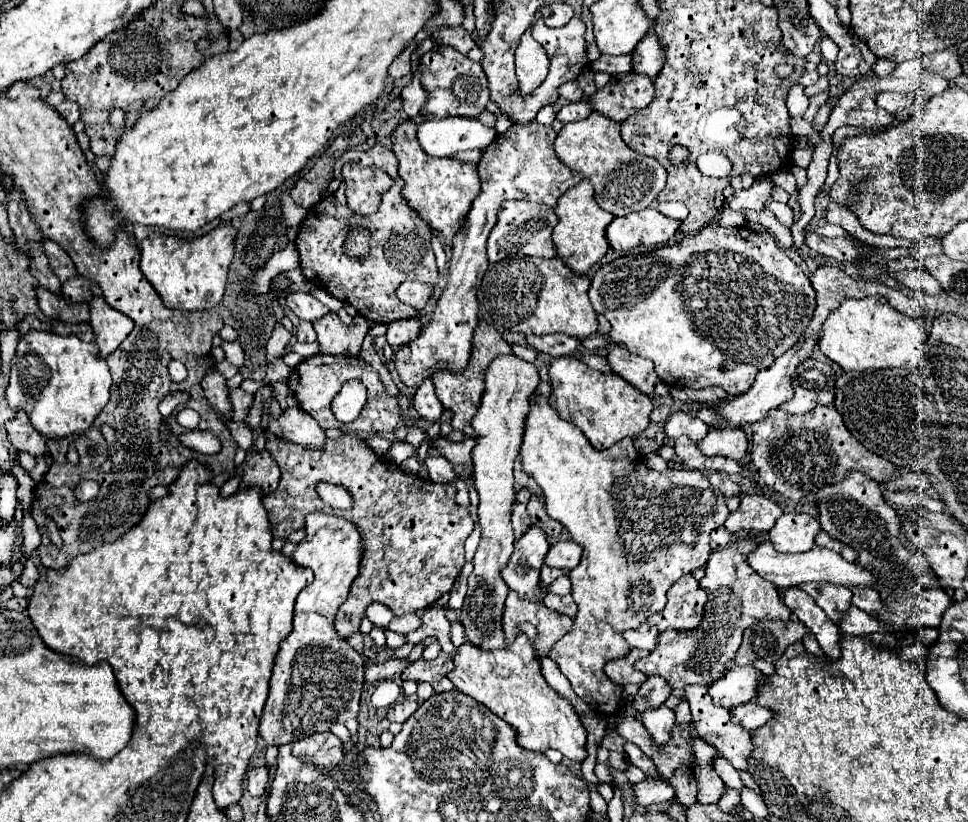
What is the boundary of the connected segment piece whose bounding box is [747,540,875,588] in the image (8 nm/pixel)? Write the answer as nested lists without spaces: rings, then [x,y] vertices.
[[[763,542],[747,558],[747,562],[751,564],[751,568],[755,572],[759,572],[761,578],[773,582],[777,588],[789,588],[789,586],[799,586],[803,582],[831,582],[831,584],[841,584],[841,586],[873,586],[873,576],[871,572],[867,572],[865,568],[851,564],[847,560],[843,560],[839,554],[825,550],[825,548],[811,548],[809,552],[803,554],[781,554],[777,550],[773,550],[771,542]]]

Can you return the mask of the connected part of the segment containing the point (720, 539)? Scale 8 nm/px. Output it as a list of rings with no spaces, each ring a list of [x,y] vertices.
[[[719,526],[719,528],[715,528],[711,532],[711,538],[713,538],[713,542],[717,542],[719,546],[729,546],[731,540],[733,540],[733,534],[727,532],[725,526]]]

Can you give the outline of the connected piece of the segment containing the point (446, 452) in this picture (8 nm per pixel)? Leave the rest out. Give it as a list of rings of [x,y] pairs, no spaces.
[[[441,438],[433,446],[439,450],[441,456],[445,456],[455,466],[455,474],[459,474],[465,480],[473,476],[473,466],[471,466],[471,450],[475,448],[473,438],[465,438],[463,442],[451,442],[447,438]]]

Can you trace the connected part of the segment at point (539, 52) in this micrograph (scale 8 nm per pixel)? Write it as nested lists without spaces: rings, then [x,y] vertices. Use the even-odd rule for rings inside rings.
[[[532,26],[521,36],[515,50],[515,72],[523,96],[533,92],[549,72],[549,58],[545,50],[535,42],[531,32]]]

